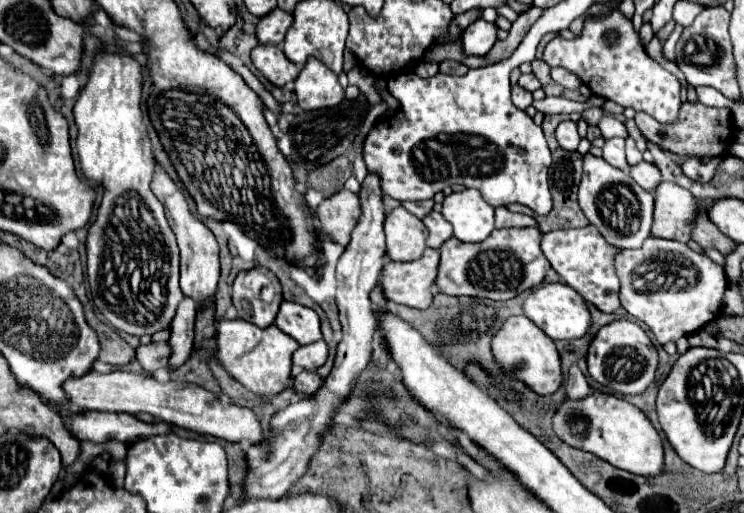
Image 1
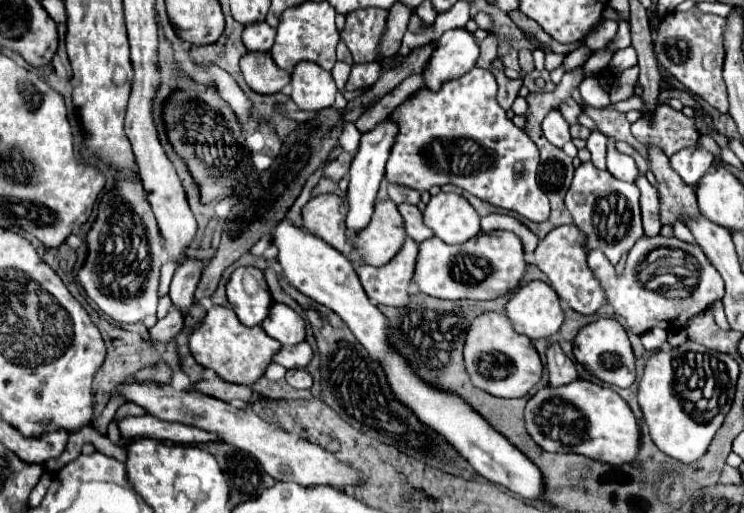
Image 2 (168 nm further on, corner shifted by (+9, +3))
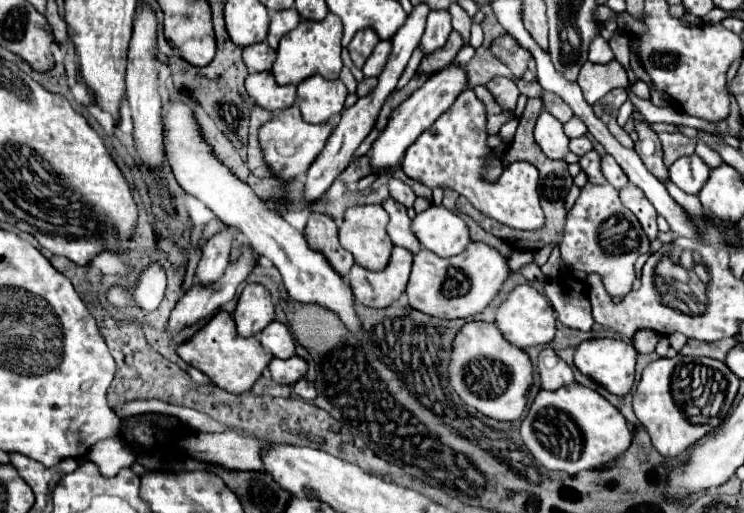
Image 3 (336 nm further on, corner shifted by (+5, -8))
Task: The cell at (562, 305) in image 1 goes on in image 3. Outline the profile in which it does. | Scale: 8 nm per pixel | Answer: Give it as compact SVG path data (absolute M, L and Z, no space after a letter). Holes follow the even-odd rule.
M522 284L522 286L516 286L512 292L508 292L504 302L498 306L496 326L502 332L502 336L518 348L546 346L554 338L556 318L554 318L554 310L552 310L550 302L546 300L546 296L542 296L530 284Z

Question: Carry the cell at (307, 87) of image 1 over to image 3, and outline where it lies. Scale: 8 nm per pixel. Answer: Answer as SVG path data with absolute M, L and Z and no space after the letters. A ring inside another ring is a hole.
M310 76L298 84L296 106L302 118L310 124L324 124L332 114L344 110L348 90L342 80L324 80L322 76Z

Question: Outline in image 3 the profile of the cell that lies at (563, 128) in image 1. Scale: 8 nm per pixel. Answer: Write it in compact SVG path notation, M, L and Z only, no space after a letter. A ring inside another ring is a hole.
M540 112L538 116L534 128L534 140L548 158L558 160L568 154L568 138L564 136L562 124L548 112Z

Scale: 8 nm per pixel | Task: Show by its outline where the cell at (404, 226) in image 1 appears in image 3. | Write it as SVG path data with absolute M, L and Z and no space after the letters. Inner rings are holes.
M378 204L350 206L340 226L340 244L348 250L356 264L382 270L390 256L390 238L386 236L386 210Z

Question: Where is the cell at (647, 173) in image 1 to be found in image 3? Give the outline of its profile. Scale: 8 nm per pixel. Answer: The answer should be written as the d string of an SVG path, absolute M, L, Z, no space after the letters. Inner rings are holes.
M608 154L602 156L602 174L604 174L604 178L608 180L608 184L612 184L616 190L620 190L620 188L624 188L624 186L628 184L626 174L622 172L622 168L620 168L618 162L616 162L614 158L610 158Z

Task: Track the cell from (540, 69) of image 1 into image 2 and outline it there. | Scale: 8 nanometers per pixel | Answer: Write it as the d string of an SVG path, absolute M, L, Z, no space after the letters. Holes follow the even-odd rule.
M520 51L520 73L528 75L534 71L534 59L532 59L532 51Z

